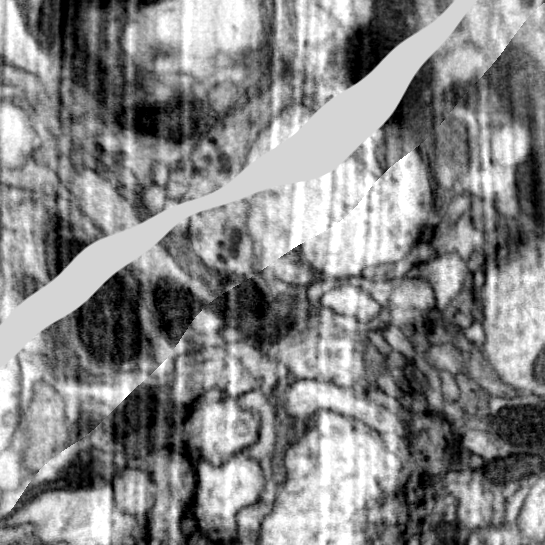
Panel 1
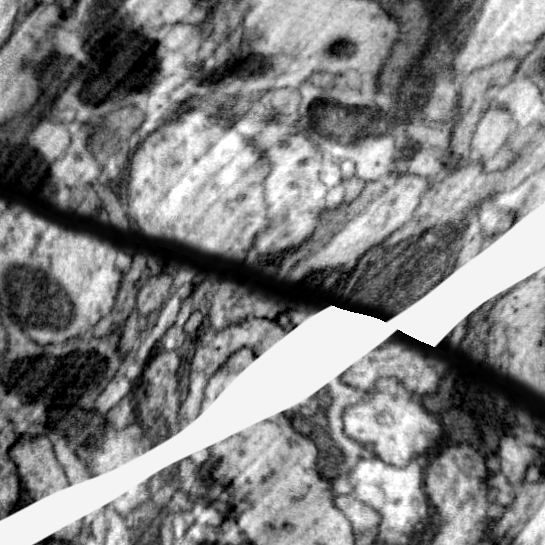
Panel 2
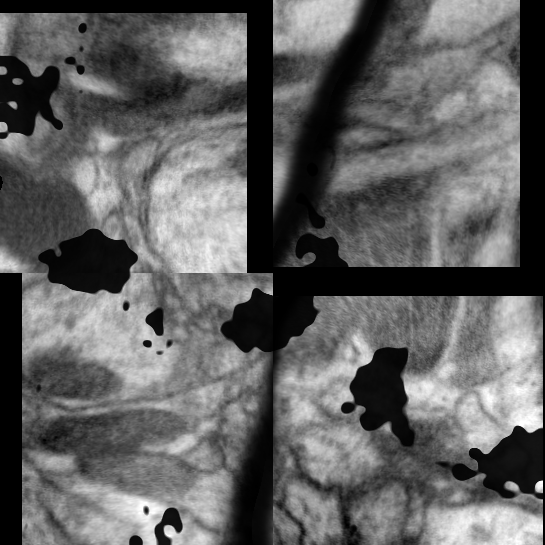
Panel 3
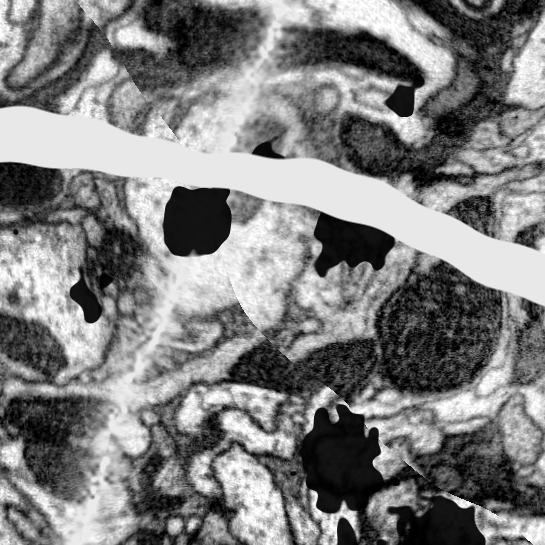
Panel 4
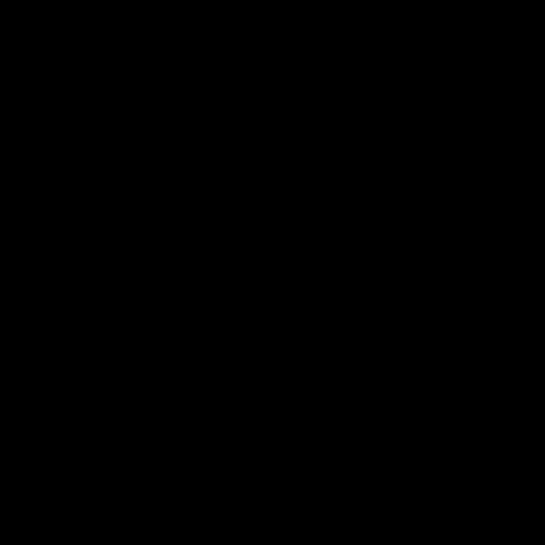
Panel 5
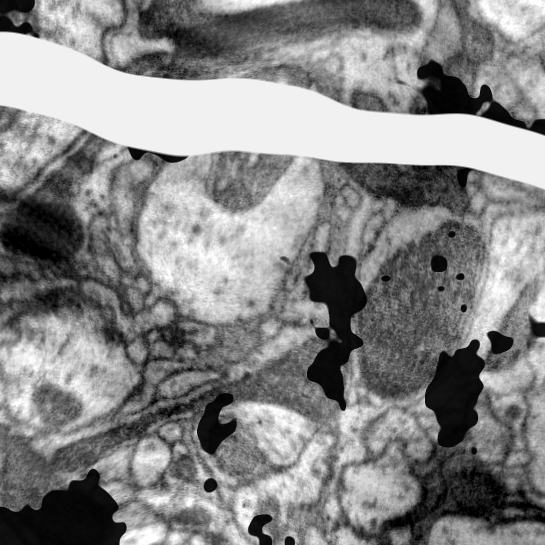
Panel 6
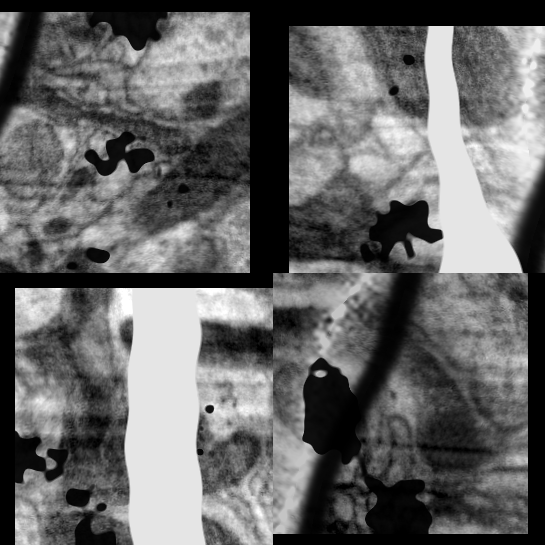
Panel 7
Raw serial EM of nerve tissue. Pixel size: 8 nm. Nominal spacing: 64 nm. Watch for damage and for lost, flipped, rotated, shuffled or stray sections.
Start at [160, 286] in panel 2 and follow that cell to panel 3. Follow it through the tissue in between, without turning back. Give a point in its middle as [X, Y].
[229, 359]

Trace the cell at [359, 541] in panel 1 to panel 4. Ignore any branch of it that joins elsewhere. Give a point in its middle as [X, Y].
[253, 503]

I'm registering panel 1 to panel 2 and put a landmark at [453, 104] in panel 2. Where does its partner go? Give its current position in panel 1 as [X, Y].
[48, 102]

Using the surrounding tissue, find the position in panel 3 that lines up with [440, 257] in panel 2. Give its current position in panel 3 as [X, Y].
[395, 229]

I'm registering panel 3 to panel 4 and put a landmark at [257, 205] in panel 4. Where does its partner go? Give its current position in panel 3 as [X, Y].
[278, 155]

